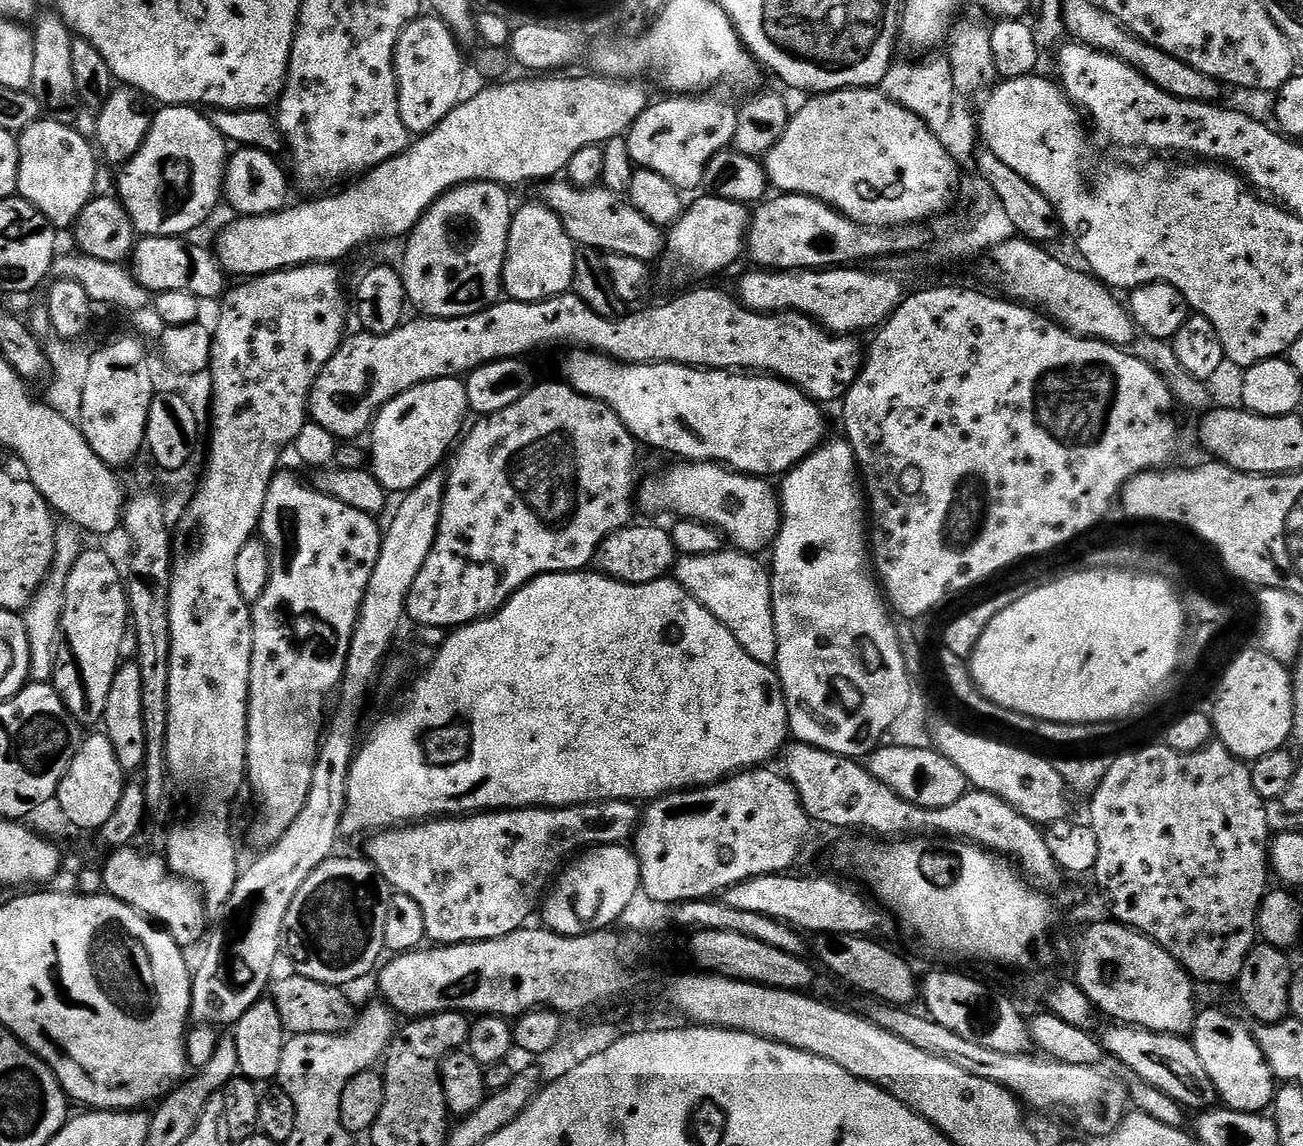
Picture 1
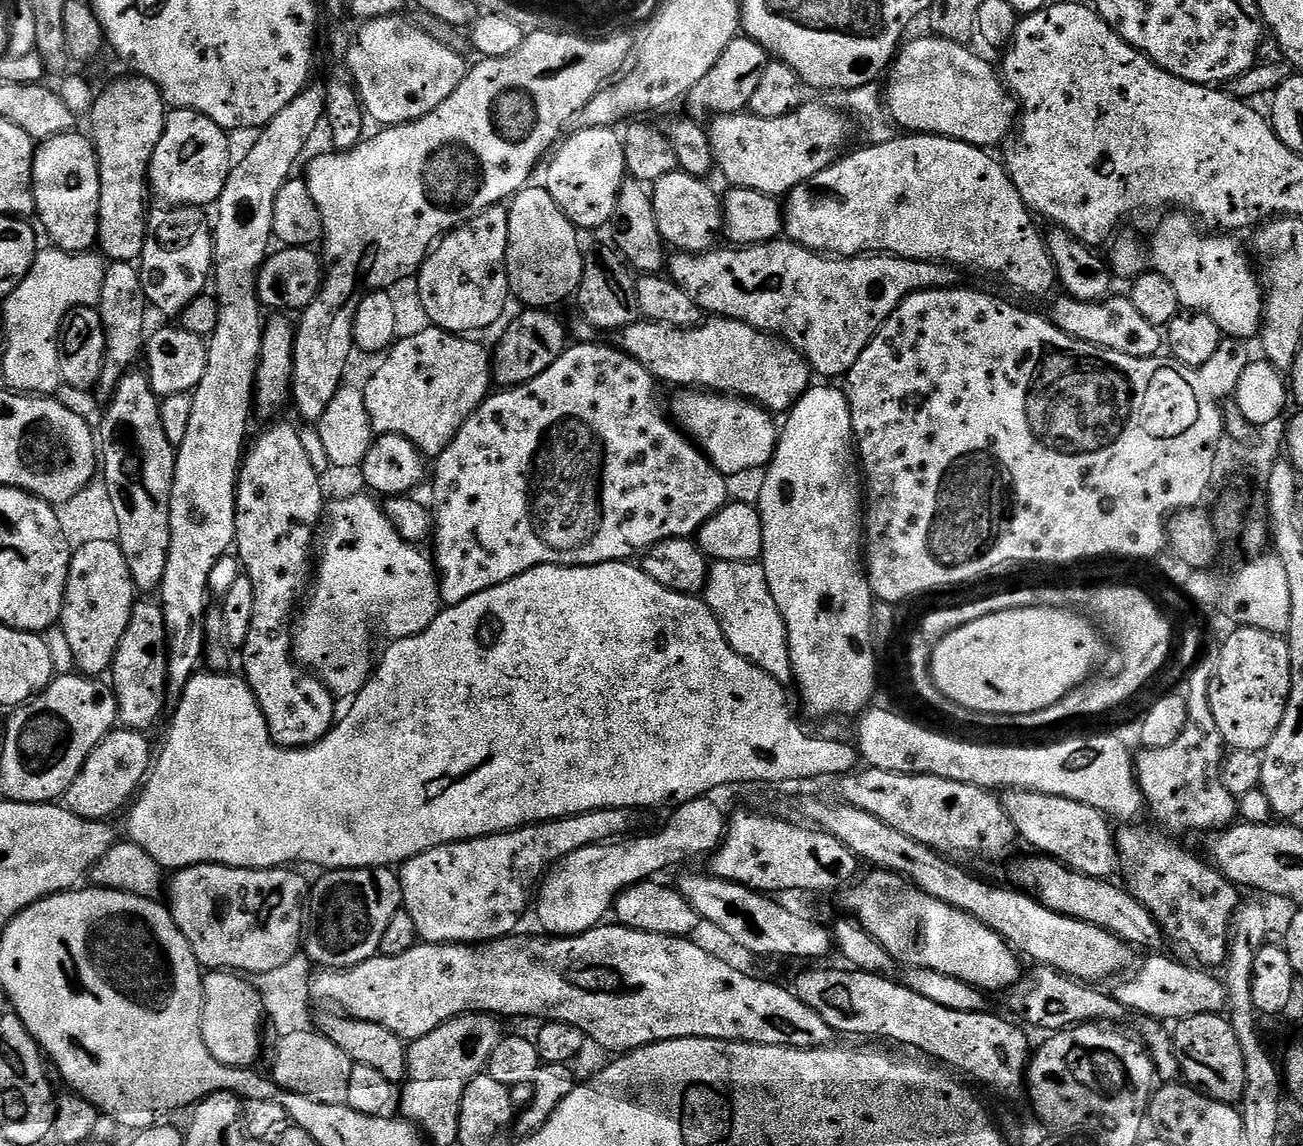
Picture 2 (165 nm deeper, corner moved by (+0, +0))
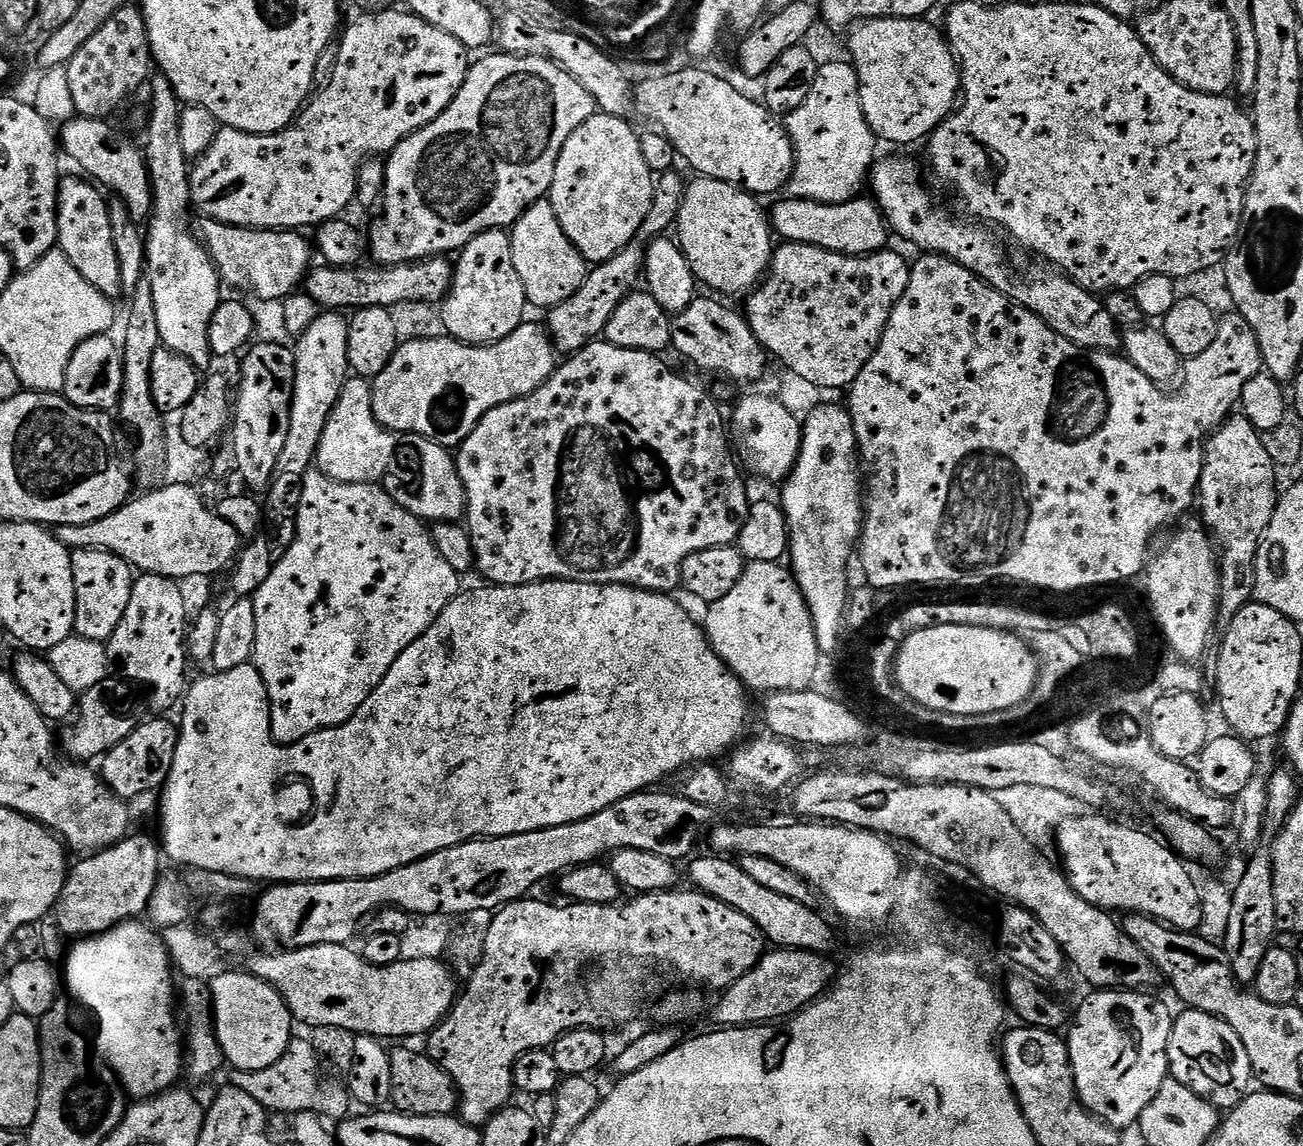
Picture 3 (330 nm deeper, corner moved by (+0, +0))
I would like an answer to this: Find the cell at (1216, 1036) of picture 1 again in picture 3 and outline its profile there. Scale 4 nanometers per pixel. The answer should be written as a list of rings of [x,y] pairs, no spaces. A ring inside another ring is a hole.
[[[1184,1010],[1172,1021],[1168,1071],[1171,1079],[1182,1082],[1182,1086],[1194,1090],[1218,1110],[1235,1108],[1249,1091],[1248,1083],[1251,1085],[1254,1080],[1250,1054],[1246,1054],[1246,1046],[1242,1046],[1235,1030],[1226,1021],[1195,1010]]]

